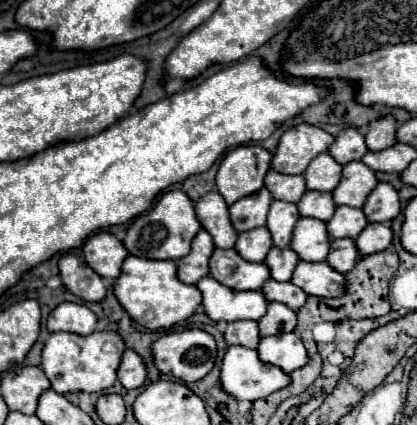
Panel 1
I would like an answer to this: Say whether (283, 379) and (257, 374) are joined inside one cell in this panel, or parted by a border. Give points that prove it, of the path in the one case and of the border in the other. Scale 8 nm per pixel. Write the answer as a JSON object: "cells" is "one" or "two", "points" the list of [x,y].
{"cells":"one","points":[[270,381]]}

